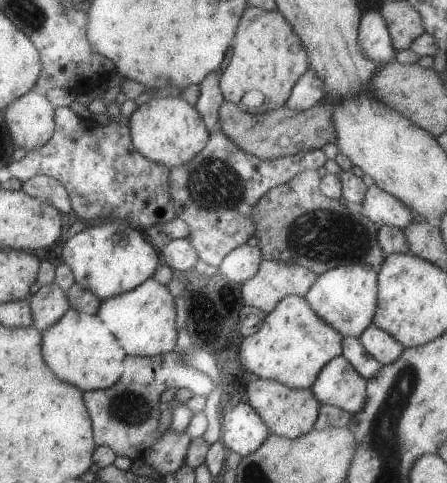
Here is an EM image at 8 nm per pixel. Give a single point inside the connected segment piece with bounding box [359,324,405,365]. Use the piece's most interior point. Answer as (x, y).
(380, 344)

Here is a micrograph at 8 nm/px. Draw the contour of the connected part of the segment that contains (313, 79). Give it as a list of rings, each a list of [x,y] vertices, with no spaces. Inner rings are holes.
[[[308,68],[294,86],[290,98],[285,106],[296,111],[308,110],[314,104],[319,104],[326,99],[326,86],[316,76],[312,68]]]

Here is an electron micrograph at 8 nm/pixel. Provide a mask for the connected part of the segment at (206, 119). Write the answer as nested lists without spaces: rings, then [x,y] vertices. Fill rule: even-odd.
[[[212,70],[204,80],[199,83],[200,96],[195,106],[200,114],[209,134],[213,133],[220,120],[220,106],[225,101],[222,90],[220,89],[220,78],[222,71]]]

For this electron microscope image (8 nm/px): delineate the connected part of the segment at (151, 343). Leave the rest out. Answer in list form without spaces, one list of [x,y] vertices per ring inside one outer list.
[[[148,278],[140,286],[119,296],[101,300],[97,316],[118,340],[126,356],[152,357],[174,352],[178,349],[178,324],[176,304],[167,286],[155,278]]]

